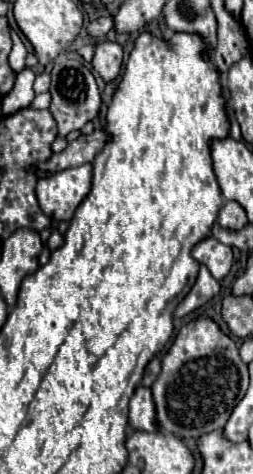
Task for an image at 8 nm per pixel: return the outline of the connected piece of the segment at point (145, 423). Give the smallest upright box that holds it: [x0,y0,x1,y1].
[130,386,158,432]

